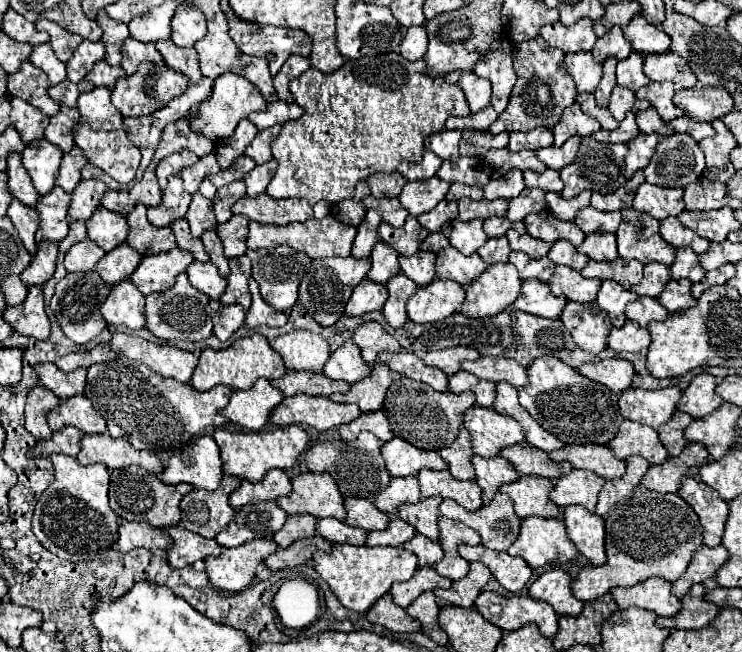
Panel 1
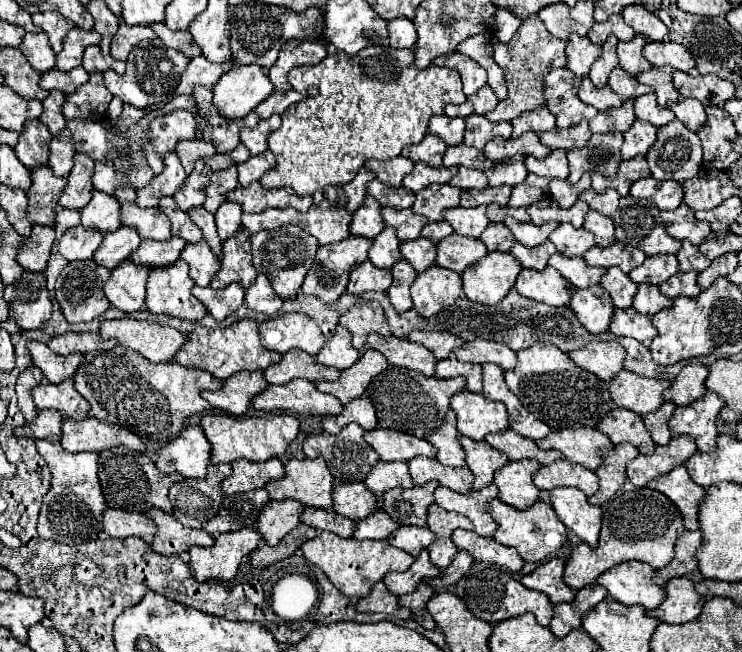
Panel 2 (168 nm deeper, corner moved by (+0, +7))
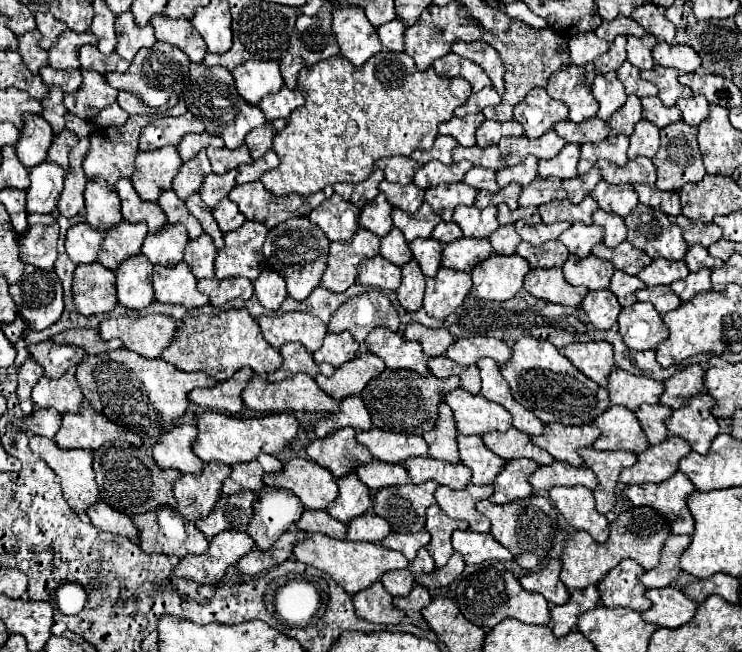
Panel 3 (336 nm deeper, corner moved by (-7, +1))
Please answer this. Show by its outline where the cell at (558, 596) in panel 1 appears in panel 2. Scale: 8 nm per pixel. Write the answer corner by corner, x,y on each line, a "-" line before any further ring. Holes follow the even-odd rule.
550,559
550,561
542,563
540,567
536,567
532,573
524,575
522,585
526,585
528,589
546,593
554,605
564,603
564,601
572,601
572,597
576,593
574,593
574,589
570,589
564,583
562,573
564,573
564,561
562,559

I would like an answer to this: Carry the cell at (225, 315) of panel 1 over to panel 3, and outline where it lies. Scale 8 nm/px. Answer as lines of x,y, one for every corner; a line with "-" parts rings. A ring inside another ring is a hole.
201,279
199,291
203,291
213,307
223,307
231,299
251,299
253,285
247,279

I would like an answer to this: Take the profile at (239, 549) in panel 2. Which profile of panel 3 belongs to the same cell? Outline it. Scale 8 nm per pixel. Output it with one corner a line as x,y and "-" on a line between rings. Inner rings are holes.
223,531
211,539
211,547
203,555
187,555
173,569
175,577
195,581
199,585
219,583
227,569
233,567
243,555
255,549
255,541
243,531

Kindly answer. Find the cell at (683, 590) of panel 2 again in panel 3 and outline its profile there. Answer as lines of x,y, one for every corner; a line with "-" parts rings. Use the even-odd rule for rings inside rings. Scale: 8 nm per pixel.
677,587
647,589
647,597
653,601
653,607
643,613
643,619
647,623
655,623
657,627
677,629
689,623
699,607

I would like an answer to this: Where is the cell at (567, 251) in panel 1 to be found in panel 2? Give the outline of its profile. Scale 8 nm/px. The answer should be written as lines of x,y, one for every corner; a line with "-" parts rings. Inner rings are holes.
560,223
558,229
554,233
550,233
550,241
556,245
558,253
562,253
566,257
584,255
594,245
592,233
584,231
582,227
576,229
568,223

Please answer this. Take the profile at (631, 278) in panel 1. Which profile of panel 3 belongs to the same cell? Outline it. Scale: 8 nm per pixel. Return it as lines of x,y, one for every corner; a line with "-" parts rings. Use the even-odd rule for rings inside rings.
623,241
615,249
609,249
603,243
599,243
599,245
593,247
593,255
599,257
599,259
611,261
615,265
615,269
619,269
619,271
623,271
627,275
637,275
643,267
647,267
651,263
651,259
643,251
635,249
627,241

